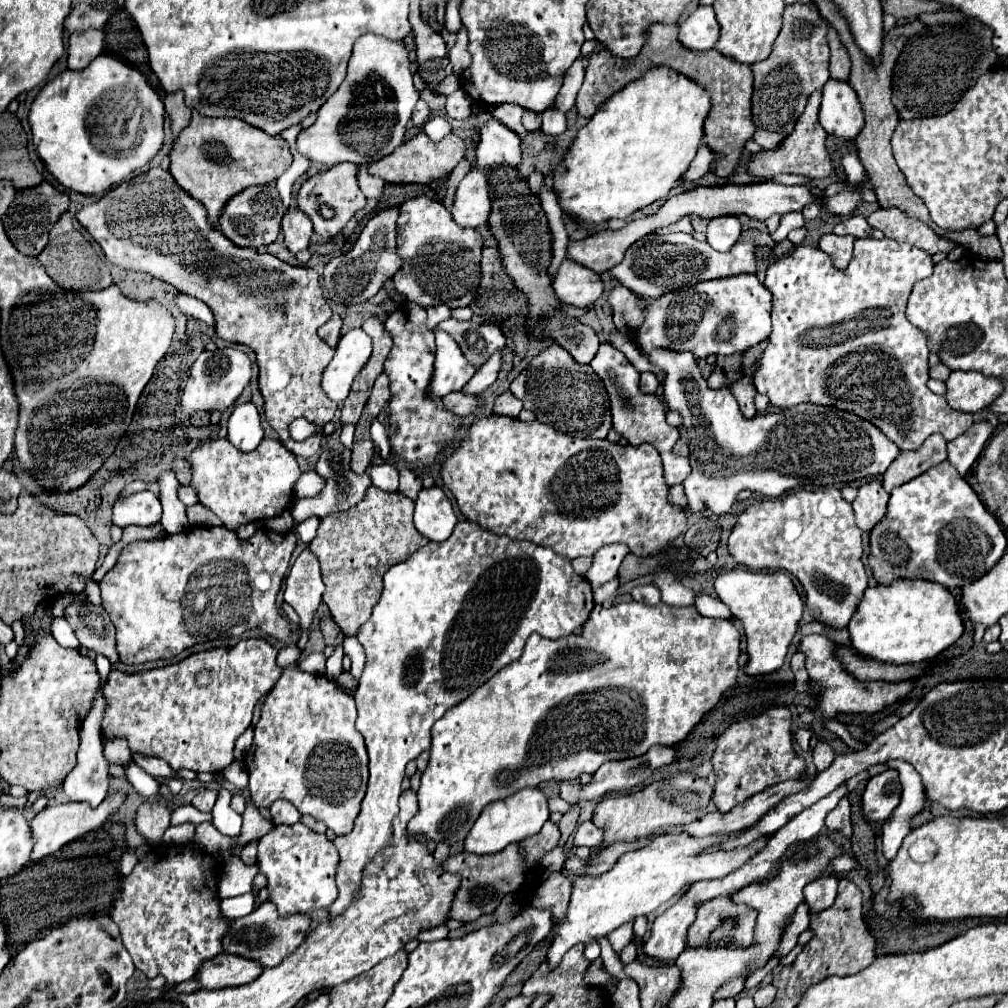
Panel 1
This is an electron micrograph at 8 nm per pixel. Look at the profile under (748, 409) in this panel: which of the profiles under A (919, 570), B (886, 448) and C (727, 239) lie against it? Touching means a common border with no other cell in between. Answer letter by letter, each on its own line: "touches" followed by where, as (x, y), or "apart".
A: apart
B: touches (738, 405)
C: apart

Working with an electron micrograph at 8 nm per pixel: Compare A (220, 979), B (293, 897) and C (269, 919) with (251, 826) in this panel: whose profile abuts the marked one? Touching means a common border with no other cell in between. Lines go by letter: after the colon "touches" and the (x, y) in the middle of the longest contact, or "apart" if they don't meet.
A: apart
B: touches (267, 833)
C: apart

